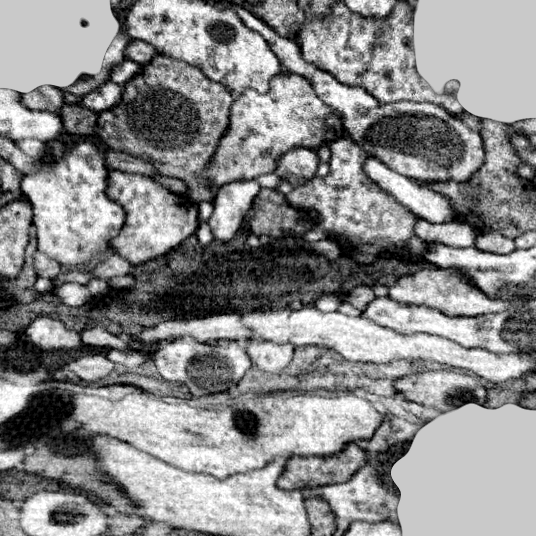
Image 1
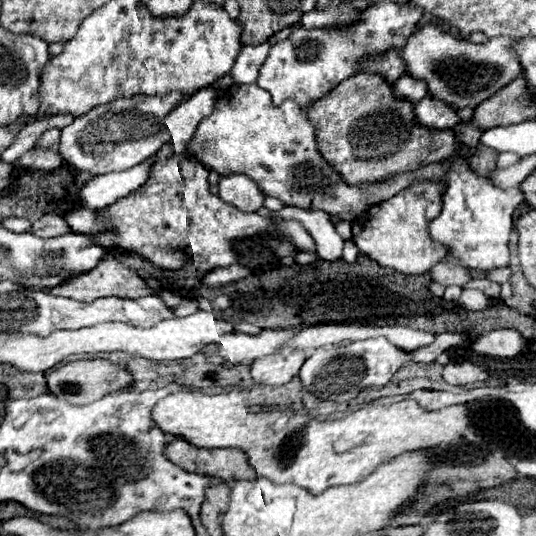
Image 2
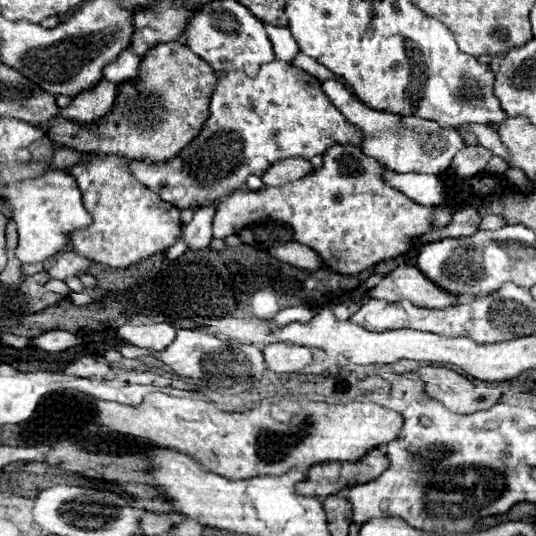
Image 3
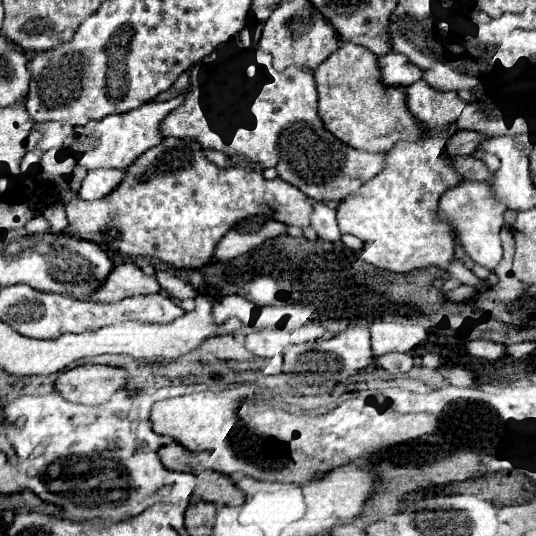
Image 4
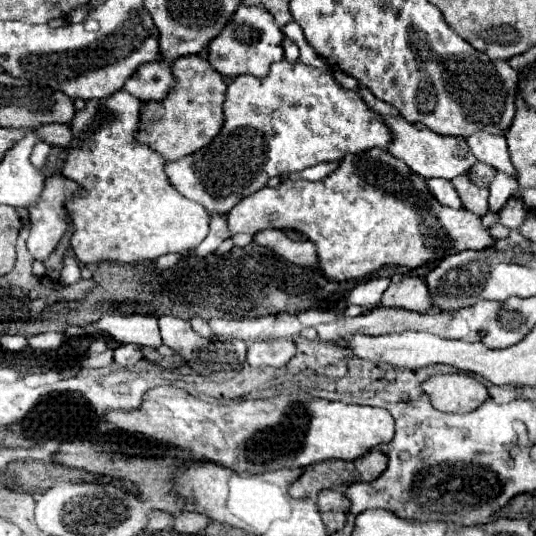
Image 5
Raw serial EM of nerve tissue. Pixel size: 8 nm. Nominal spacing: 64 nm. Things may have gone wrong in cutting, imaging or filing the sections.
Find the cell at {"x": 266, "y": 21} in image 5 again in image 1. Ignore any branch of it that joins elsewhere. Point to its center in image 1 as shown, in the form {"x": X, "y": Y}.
{"x": 191, "y": 30}

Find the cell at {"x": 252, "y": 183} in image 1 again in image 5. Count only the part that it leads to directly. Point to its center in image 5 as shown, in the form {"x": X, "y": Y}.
{"x": 219, "y": 232}

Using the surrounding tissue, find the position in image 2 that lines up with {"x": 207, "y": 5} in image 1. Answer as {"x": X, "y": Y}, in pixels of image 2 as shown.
{"x": 327, "y": 22}

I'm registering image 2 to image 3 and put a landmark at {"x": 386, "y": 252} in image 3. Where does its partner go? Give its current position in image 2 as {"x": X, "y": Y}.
{"x": 134, "y": 251}

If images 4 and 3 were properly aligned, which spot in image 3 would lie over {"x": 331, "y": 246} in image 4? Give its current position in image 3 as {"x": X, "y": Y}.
{"x": 191, "y": 259}

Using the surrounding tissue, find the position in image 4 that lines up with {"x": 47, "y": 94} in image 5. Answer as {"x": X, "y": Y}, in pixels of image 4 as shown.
{"x": 482, "y": 103}

